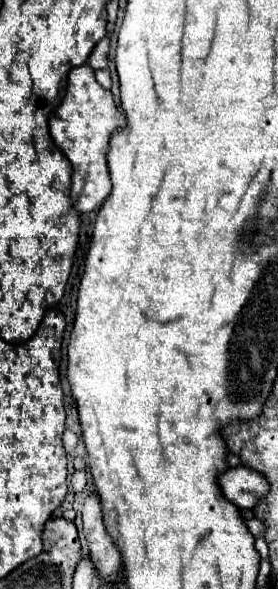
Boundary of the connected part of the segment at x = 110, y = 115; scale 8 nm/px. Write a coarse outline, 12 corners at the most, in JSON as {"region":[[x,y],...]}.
{"region":[[94,69],[70,71],[48,125],[72,165],[78,213],[96,211],[112,187],[110,137],[126,115]]}

